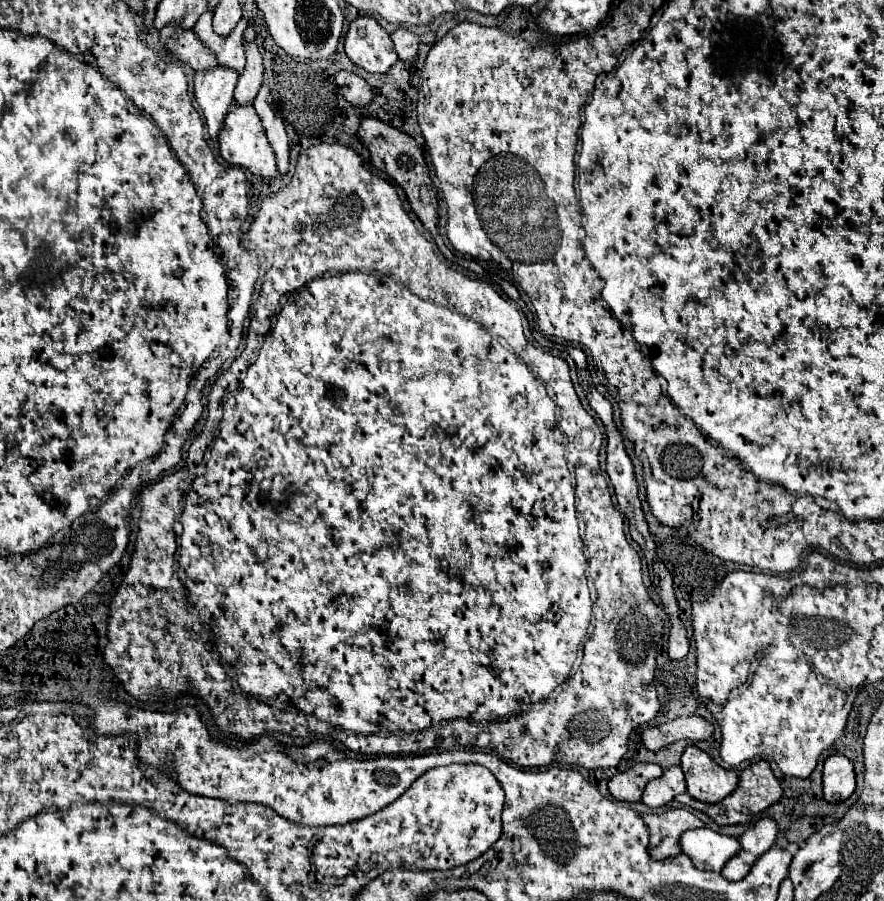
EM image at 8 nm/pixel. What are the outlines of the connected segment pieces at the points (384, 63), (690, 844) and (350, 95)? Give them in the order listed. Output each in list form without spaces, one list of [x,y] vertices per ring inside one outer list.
[[[356,18],[344,38],[346,54],[356,64],[368,72],[388,72],[398,60],[390,34],[372,18]]]
[[[696,828],[696,830],[686,830],[680,838],[682,852],[688,854],[694,864],[700,870],[714,870],[722,872],[726,862],[734,858],[740,850],[740,842],[732,836],[718,834],[710,828]]]
[[[340,70],[334,78],[336,78],[336,84],[338,84],[342,96],[348,102],[358,104],[358,106],[366,106],[374,98],[374,92],[368,86],[368,82],[364,78],[360,78],[360,76],[356,76],[354,72]]]

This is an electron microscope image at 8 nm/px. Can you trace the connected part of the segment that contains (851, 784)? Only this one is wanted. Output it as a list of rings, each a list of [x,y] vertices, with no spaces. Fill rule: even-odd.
[[[844,754],[828,756],[824,762],[824,798],[828,802],[842,802],[856,790],[854,764]]]

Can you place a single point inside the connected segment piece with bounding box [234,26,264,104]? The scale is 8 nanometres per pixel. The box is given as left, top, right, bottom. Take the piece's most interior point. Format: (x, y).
(249, 82)

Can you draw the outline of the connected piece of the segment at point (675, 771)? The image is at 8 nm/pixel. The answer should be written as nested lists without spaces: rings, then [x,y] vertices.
[[[672,766],[658,780],[648,782],[648,786],[642,794],[642,802],[650,808],[658,808],[658,806],[668,804],[674,796],[678,796],[682,792],[686,792],[684,772],[680,766]]]

